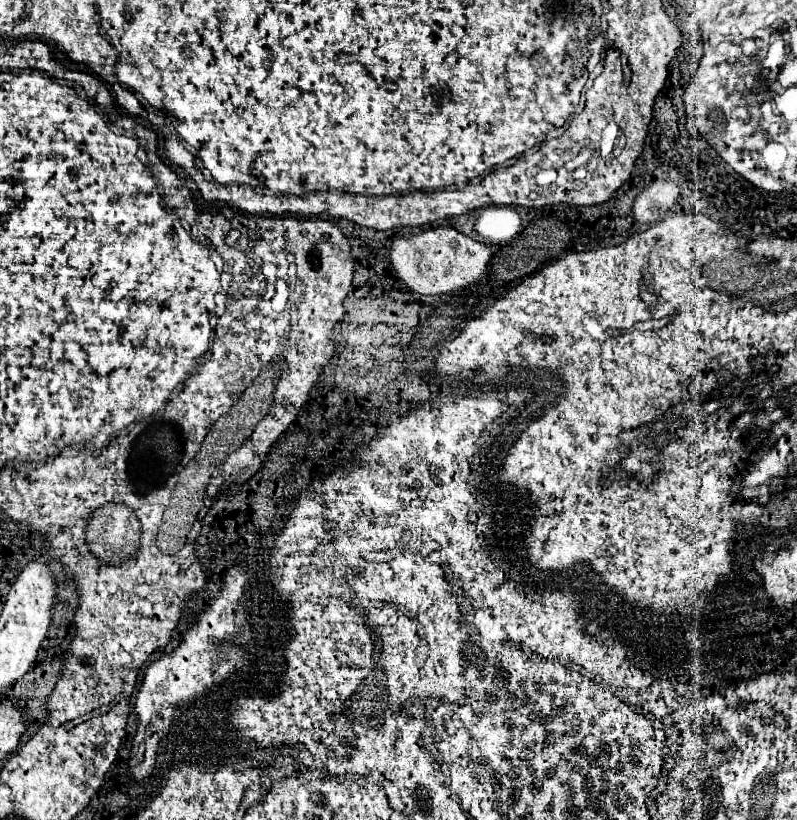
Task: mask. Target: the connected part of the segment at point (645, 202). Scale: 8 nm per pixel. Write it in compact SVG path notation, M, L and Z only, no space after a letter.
M669 180L651 182L633 200L631 206L633 218L639 224L655 224L665 218L665 214L679 202L679 198L681 198L681 186L677 182Z

